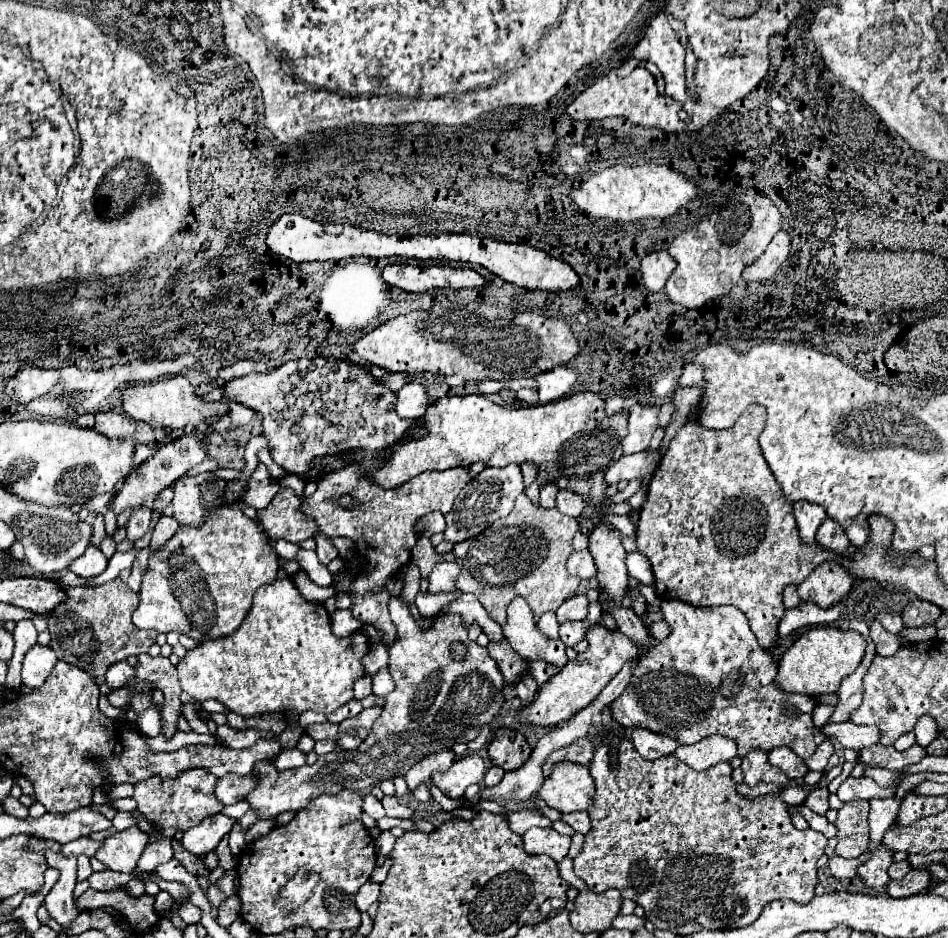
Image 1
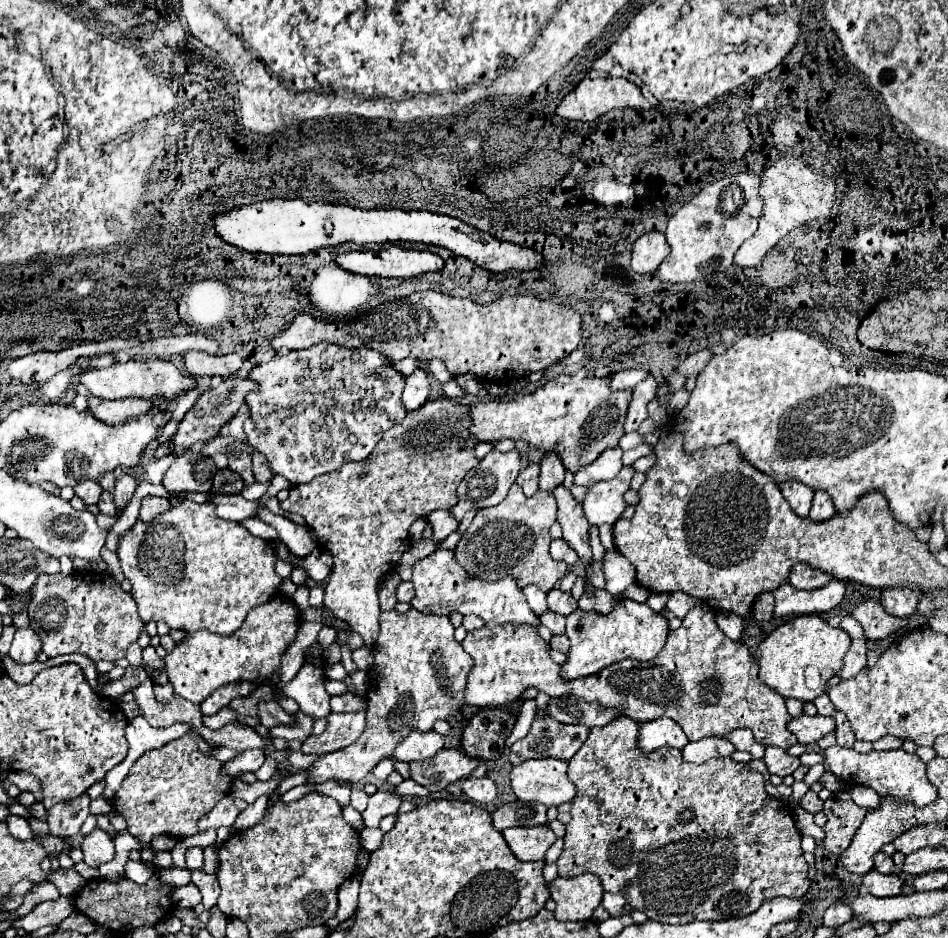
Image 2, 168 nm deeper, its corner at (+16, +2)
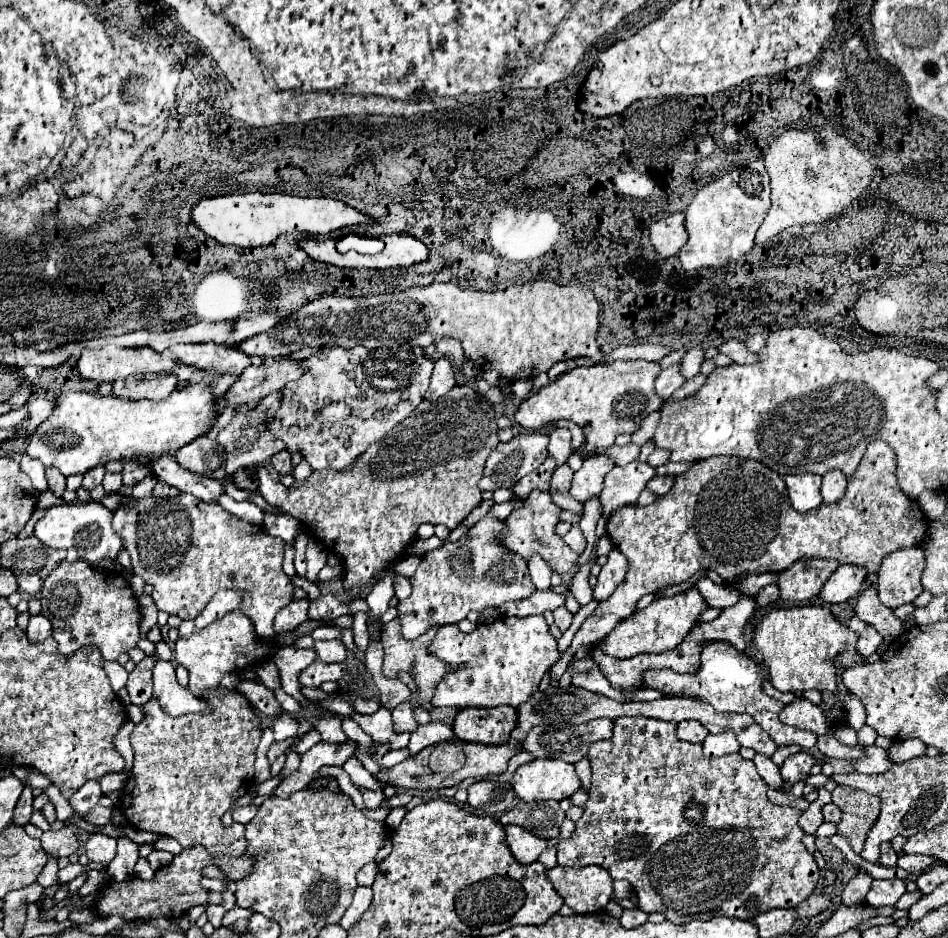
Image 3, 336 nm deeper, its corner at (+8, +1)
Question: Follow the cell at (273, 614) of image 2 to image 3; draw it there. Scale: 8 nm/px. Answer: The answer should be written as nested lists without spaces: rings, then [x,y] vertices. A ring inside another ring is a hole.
[[[232,611],[226,613],[222,619],[216,619],[214,623],[202,627],[202,629],[194,629],[188,639],[178,639],[174,643],[174,655],[176,661],[180,665],[184,665],[190,673],[190,685],[188,689],[198,697],[204,689],[214,689],[220,683],[220,677],[224,673],[230,671],[242,671],[248,667],[258,667],[264,661],[272,659],[270,655],[270,643],[262,641],[256,631],[254,625],[248,617],[244,617],[240,611]]]

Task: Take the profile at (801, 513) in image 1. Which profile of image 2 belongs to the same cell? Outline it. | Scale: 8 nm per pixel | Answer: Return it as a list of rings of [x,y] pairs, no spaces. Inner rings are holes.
[[[784,482],[780,484],[780,490],[782,490],[782,496],[788,500],[790,508],[794,510],[794,514],[800,518],[806,518],[814,492],[800,482]]]

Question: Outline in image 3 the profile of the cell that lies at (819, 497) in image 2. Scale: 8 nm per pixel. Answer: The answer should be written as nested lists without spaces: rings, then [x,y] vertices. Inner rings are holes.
[[[832,469],[822,477],[822,497],[824,503],[836,503],[840,497],[844,497],[846,491],[846,477],[840,473],[840,469]]]

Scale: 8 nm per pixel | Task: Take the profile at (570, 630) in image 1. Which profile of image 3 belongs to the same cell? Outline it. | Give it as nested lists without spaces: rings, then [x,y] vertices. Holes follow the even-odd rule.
[[[558,607],[558,609],[554,609],[554,623],[562,629],[562,631],[566,631],[570,625],[572,625],[572,613],[566,609],[566,607]]]

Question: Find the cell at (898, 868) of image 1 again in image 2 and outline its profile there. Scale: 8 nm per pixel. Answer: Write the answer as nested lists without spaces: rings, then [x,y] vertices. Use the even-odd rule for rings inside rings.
[[[878,852],[874,856],[874,870],[878,870],[880,874],[892,874],[894,872],[894,862],[890,856],[886,856],[884,852]]]

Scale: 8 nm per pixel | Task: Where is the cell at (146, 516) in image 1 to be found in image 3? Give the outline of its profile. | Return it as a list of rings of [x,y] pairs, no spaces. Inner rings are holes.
[[[126,461],[124,469],[122,469],[122,477],[124,477],[124,485],[136,485],[140,483],[146,475],[150,475],[150,469],[146,465],[142,465],[140,461]]]

